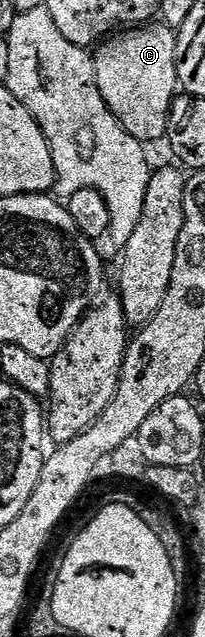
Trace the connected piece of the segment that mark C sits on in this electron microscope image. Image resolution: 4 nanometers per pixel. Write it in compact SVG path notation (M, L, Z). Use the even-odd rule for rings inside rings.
M165 24L154 25L121 31L105 39L93 55L100 96L122 127L143 144L162 142L167 137L170 110L180 90L176 72L177 33Z

